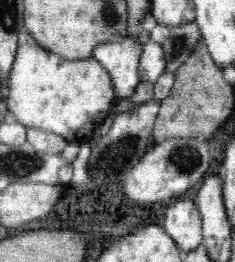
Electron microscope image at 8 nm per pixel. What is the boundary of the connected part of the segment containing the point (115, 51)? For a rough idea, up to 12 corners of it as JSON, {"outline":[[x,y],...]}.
{"outline":[[141,43],[94,45],[119,97],[134,93]]}

